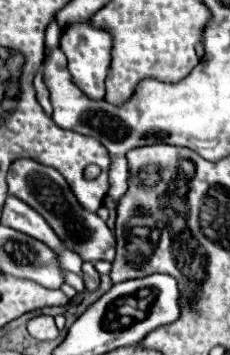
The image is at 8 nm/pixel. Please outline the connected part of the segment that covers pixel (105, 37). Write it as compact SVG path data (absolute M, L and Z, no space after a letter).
M82 22L82 24L72 24L64 30L62 40L60 40L60 48L68 58L68 70L72 76L72 82L76 86L80 86L80 90L92 98L92 100L102 100L104 98L104 80L108 74L108 66L110 66L110 48L112 48L112 38L108 32L94 28L90 22Z

